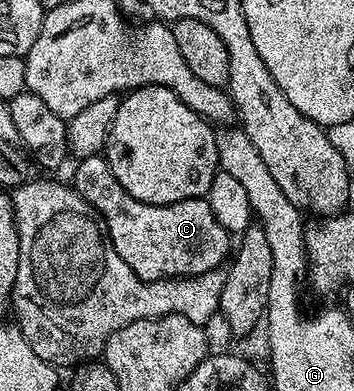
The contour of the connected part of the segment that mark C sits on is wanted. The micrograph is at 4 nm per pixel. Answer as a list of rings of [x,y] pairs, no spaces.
[[[105,156],[84,157],[77,164],[72,188],[97,211],[112,247],[116,247],[116,255],[140,279],[165,281],[168,277],[195,277],[219,268],[221,261],[227,260],[232,249],[231,234],[216,223],[216,215],[212,215],[212,207],[205,199],[193,197],[171,205],[144,203],[120,187],[120,179],[112,175]]]

